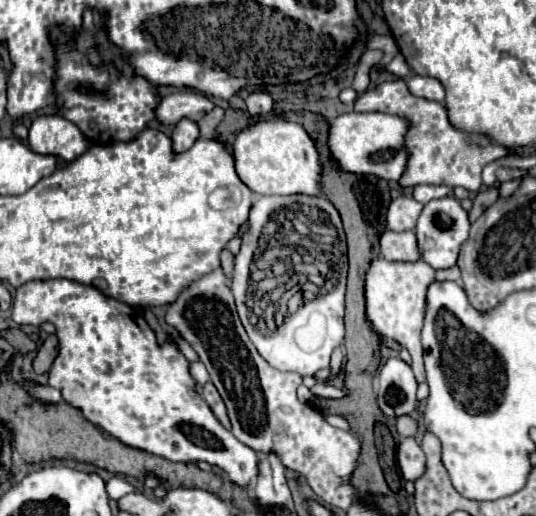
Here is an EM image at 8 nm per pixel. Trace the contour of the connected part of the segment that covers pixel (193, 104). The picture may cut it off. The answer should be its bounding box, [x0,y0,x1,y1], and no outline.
[157,91,215,125]

